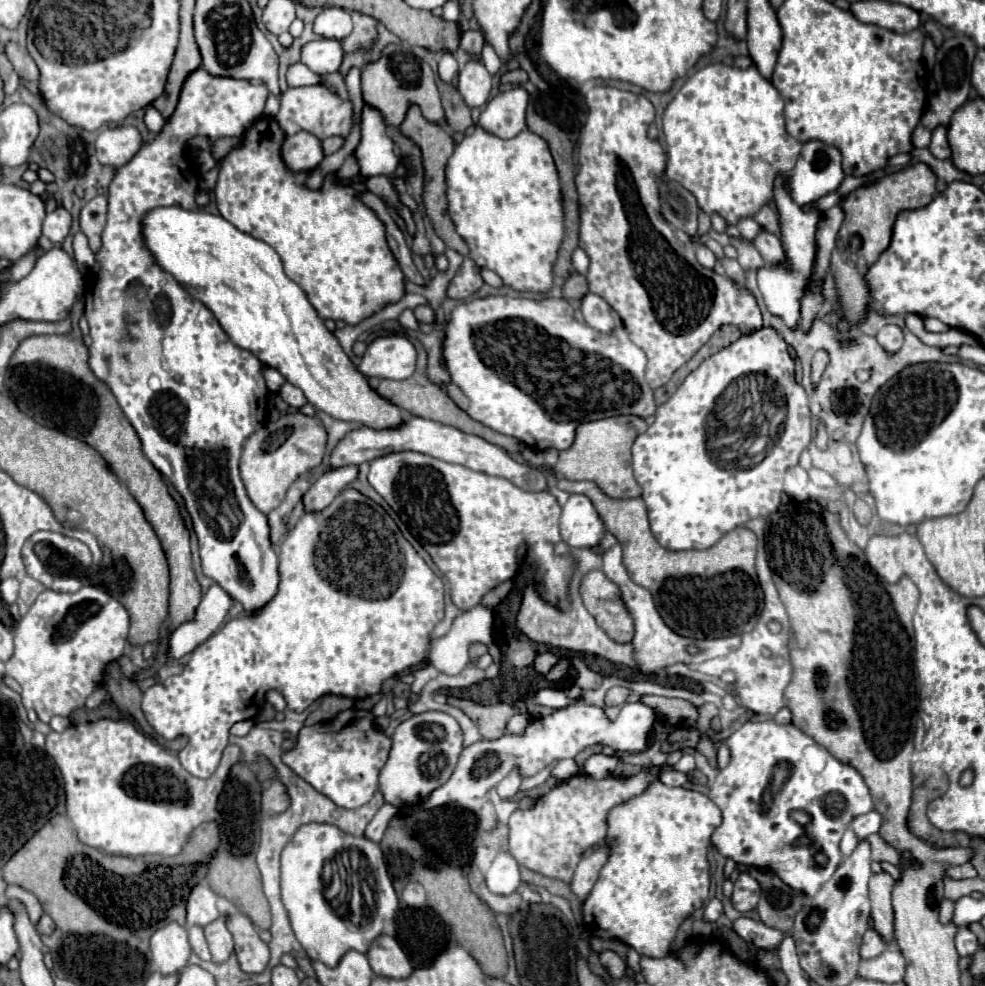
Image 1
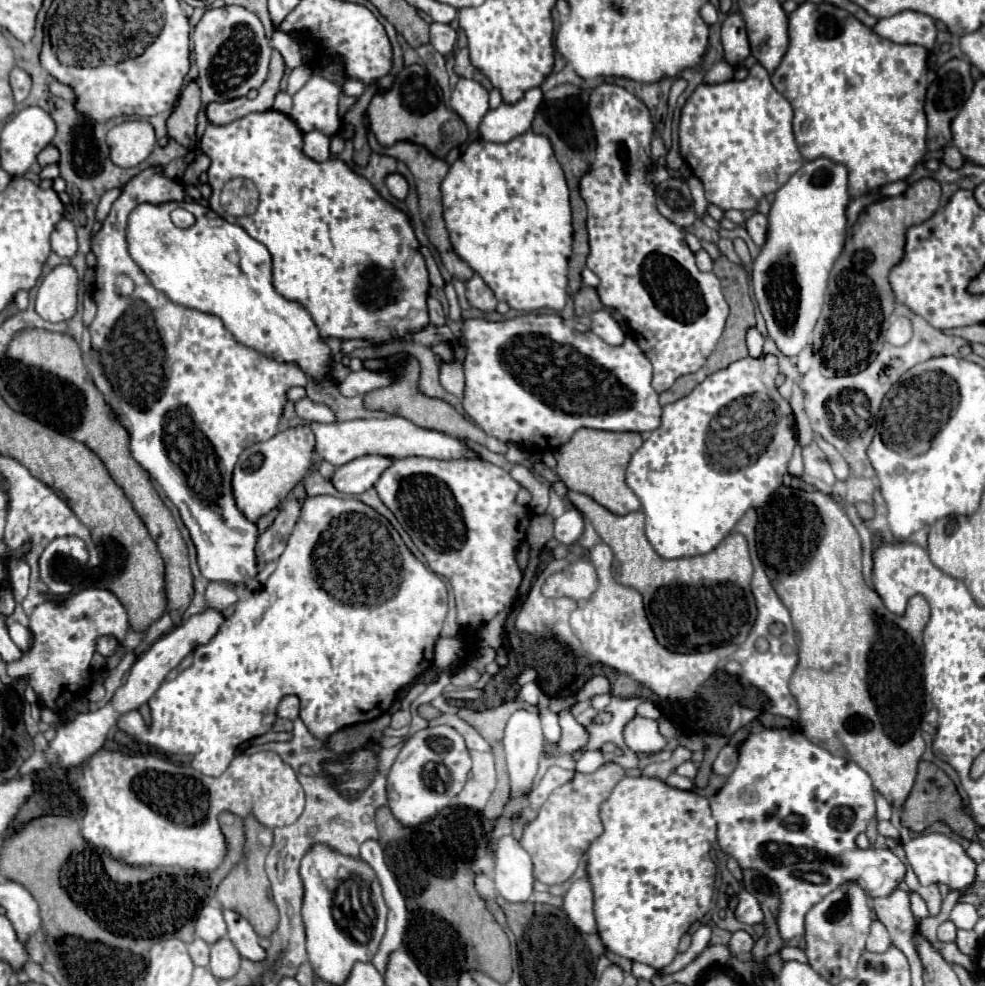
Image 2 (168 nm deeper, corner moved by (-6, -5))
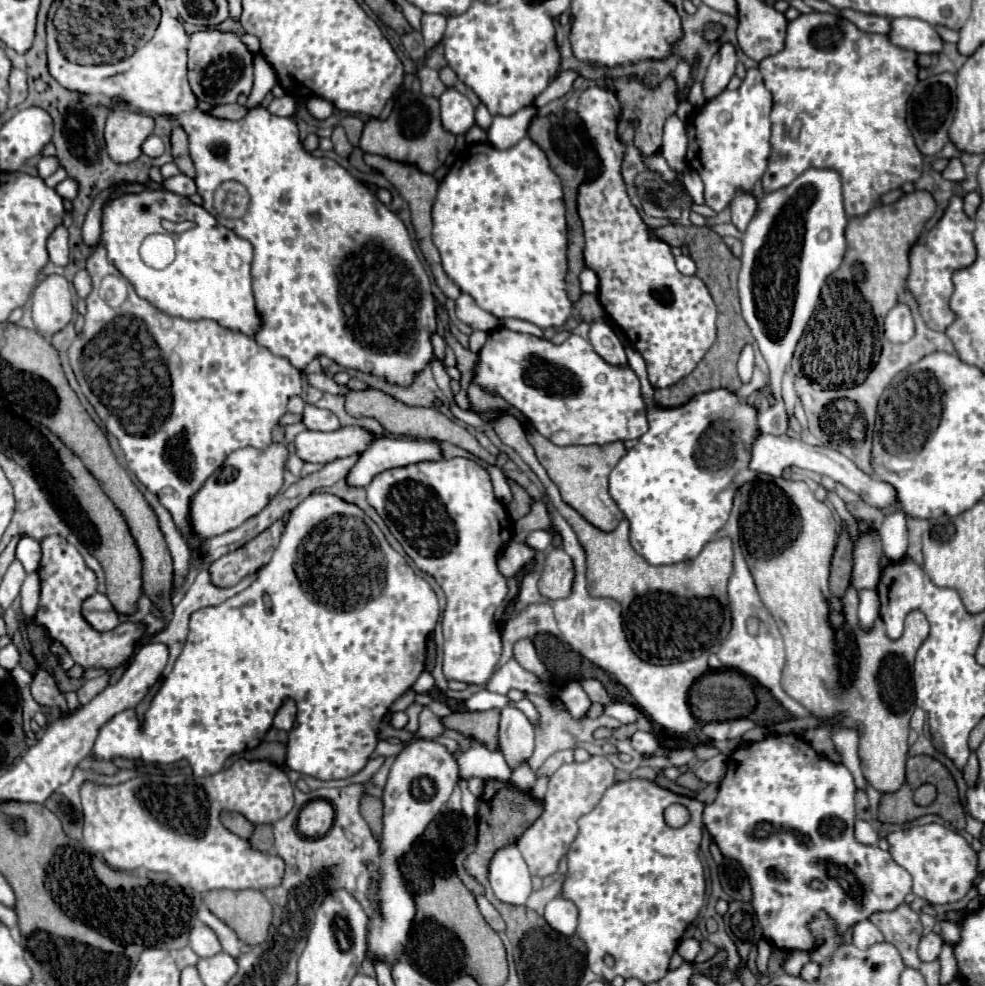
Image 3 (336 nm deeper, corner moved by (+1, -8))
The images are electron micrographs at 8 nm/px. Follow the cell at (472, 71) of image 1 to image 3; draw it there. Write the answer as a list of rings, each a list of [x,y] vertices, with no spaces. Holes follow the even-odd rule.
[[[448,88],[440,96],[442,126],[452,134],[466,134],[474,126],[474,106],[456,88]]]

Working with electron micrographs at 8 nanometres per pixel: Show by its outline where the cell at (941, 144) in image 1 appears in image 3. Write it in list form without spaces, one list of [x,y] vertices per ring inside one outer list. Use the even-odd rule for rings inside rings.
[[[950,158],[950,162],[948,162],[948,166],[944,168],[942,176],[944,176],[946,180],[952,180],[952,182],[962,182],[962,180],[964,180],[964,168],[962,168],[960,158]]]

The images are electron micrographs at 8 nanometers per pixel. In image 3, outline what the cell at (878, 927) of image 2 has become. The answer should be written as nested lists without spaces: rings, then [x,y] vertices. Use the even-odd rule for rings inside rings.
[[[862,920],[862,922],[858,922],[856,926],[854,926],[854,946],[856,948],[870,948],[870,946],[874,946],[876,942],[882,942],[884,938],[882,938],[882,932],[870,922],[870,920]]]

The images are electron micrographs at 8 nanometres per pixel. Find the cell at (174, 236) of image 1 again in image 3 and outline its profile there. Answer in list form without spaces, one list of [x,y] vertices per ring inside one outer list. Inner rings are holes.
[[[144,190],[112,200],[102,210],[102,242],[106,244],[110,262],[128,278],[142,298],[150,300],[162,312],[186,320],[208,318],[246,336],[254,336],[262,328],[250,276],[252,244],[220,226],[212,214],[202,206],[192,204],[188,198],[168,190]],[[162,218],[172,222],[192,220],[196,222],[196,228],[172,234],[172,240],[176,242],[176,258],[164,270],[154,270],[142,262],[138,250],[144,236],[164,230],[160,224]]]

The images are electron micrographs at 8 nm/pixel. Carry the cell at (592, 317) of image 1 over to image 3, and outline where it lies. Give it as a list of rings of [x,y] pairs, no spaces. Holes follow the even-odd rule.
[[[594,322],[594,326],[590,324],[590,334],[588,334],[594,350],[610,364],[614,366],[622,366],[628,364],[626,362],[626,352],[622,350],[622,342],[618,340],[618,336],[614,334],[614,330],[610,326],[606,326],[604,322]]]

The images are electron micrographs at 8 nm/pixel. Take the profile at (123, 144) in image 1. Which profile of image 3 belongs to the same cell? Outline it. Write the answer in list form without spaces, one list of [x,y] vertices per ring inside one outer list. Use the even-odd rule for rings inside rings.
[[[114,102],[106,120],[106,146],[108,154],[118,164],[130,164],[142,154],[144,140],[154,130],[154,118],[138,112],[130,112]]]

